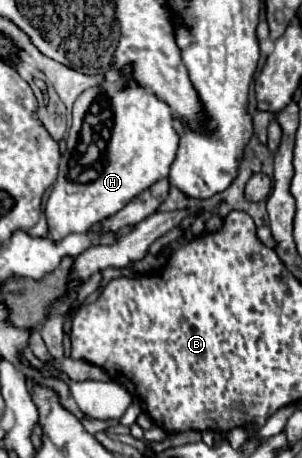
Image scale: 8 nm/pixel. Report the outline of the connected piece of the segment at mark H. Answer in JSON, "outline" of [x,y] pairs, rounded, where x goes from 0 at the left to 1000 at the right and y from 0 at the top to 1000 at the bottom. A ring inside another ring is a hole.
{"outline":[[[430,146],[411,151],[411,159],[384,181],[344,177],[325,190],[285,194],[245,225],[238,238],[245,264],[225,286],[219,334],[205,338],[192,391],[152,443],[152,478],[166,496],[166,517],[179,526],[199,526],[225,509],[298,504],[325,483],[397,461],[430,434],[490,413],[503,400],[517,400],[536,386],[556,386],[563,360],[589,325],[576,247],[510,203],[457,186],[424,186],[424,168],[430,168]]]}

